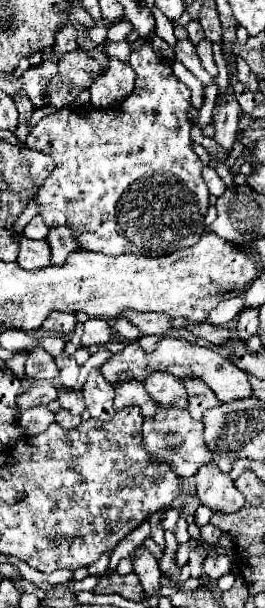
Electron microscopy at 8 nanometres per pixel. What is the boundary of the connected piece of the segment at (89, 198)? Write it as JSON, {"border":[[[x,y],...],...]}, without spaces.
{"border":[[[150,44],[132,52],[130,66],[138,76],[134,92],[120,106],[92,110],[88,116],[64,108],[42,118],[28,134],[26,146],[52,156],[56,164],[34,200],[40,206],[38,214],[44,218],[44,224],[48,228],[70,226],[78,236],[80,250],[164,256],[194,246],[202,238],[210,192],[202,180],[204,164],[192,152],[192,122],[188,120],[190,88],[174,76],[170,64],[160,62]]]}

